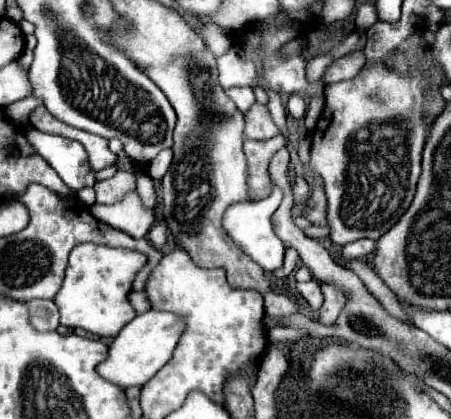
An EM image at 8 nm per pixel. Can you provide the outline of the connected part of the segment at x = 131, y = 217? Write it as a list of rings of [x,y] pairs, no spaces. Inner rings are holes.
[[[129,191],[123,201],[111,205],[95,203],[91,207],[91,213],[99,221],[136,239],[144,238],[155,221],[155,207],[145,207],[137,191]]]

